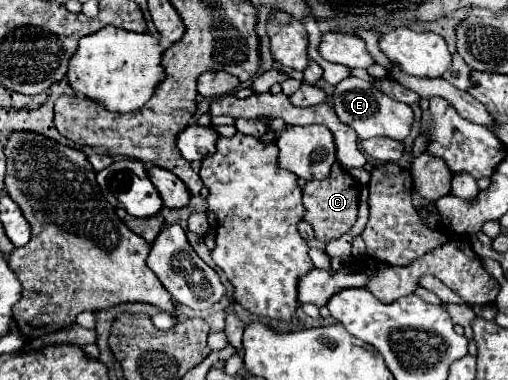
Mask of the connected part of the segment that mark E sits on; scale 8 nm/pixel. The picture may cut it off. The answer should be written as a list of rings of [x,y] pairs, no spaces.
[[[346,78],[340,84],[336,84],[332,94],[332,104],[338,114],[338,118],[352,126],[358,134],[358,138],[374,138],[374,136],[386,136],[392,140],[404,140],[410,132],[414,114],[412,108],[404,102],[392,100],[386,94],[378,92],[370,82],[364,82],[360,78]]]

